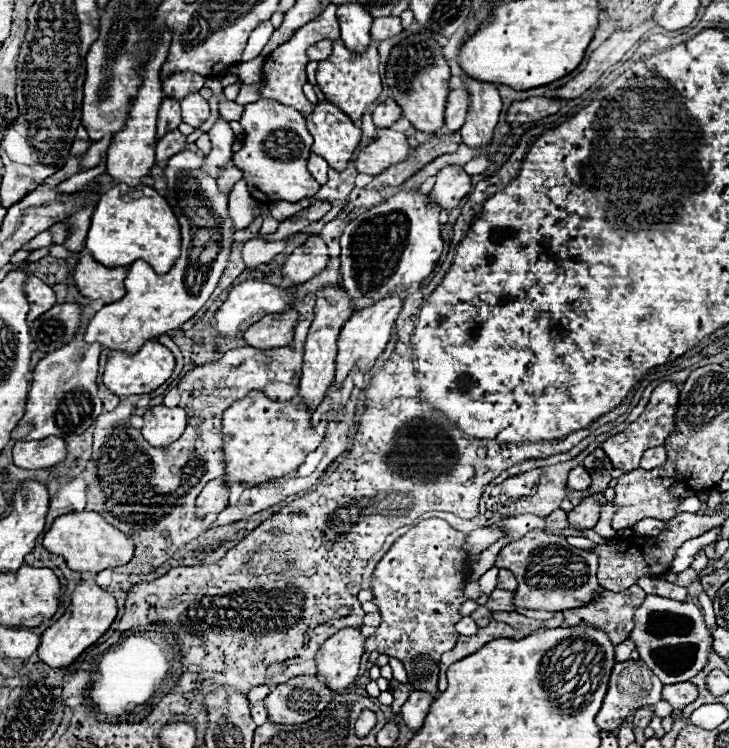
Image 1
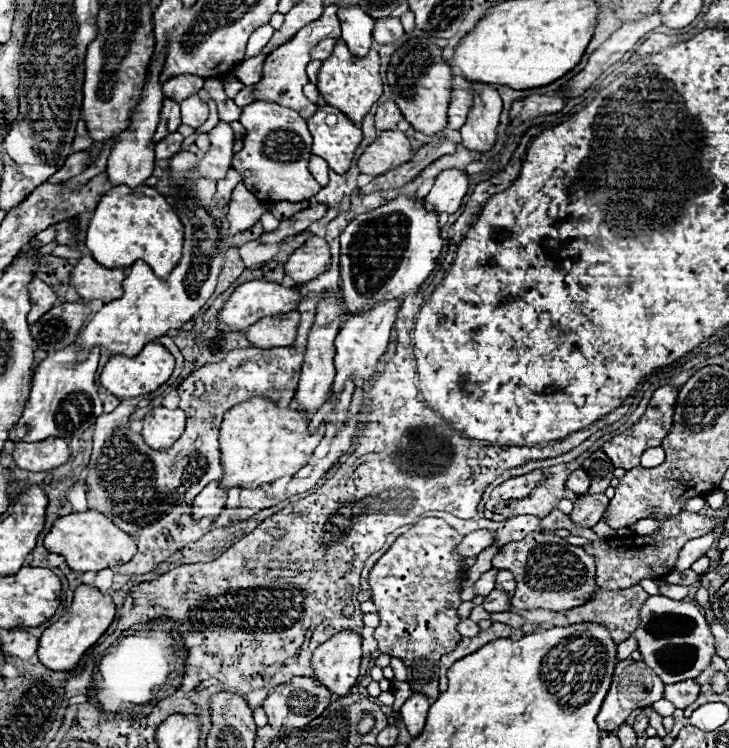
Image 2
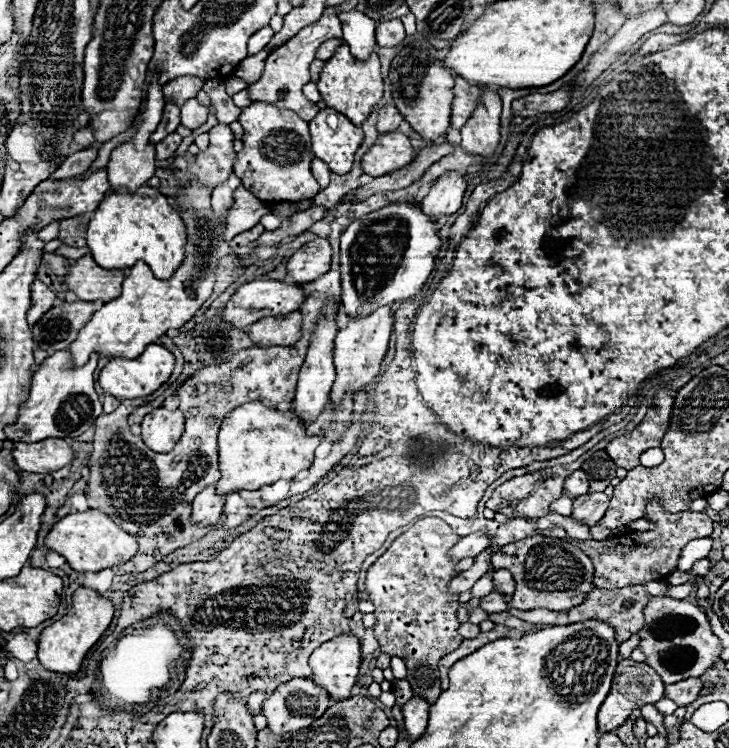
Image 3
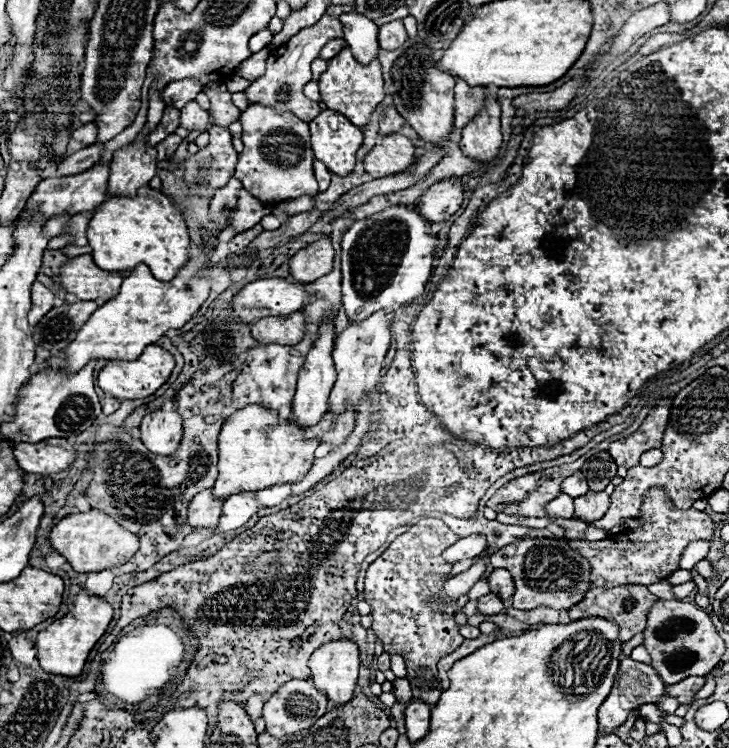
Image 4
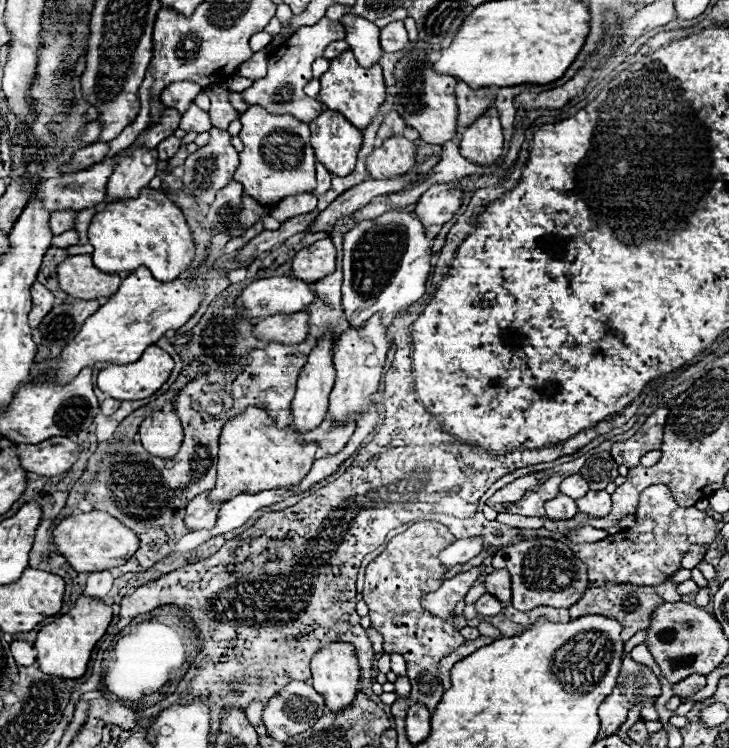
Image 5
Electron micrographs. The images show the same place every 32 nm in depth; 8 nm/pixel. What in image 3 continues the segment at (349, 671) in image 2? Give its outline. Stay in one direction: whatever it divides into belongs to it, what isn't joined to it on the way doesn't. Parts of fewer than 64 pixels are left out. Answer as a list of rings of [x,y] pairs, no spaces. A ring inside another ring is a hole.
[[[348,634],[336,636],[312,652],[312,680],[324,688],[332,700],[346,700],[356,686],[360,660],[358,638]]]

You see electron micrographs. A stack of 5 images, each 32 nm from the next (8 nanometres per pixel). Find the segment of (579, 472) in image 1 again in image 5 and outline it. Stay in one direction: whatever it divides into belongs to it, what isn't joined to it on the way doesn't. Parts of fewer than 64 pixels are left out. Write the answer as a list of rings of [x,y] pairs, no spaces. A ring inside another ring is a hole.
[[[574,474],[574,476],[568,476],[562,484],[560,484],[560,494],[566,494],[570,498],[580,498],[588,492],[588,482],[580,476],[580,474]]]

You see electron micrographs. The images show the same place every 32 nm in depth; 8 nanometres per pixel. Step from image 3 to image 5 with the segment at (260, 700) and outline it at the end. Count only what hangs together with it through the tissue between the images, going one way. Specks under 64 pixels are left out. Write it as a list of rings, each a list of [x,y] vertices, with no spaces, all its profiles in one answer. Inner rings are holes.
[[[252,702],[252,704],[250,704],[250,708],[246,710],[246,718],[250,720],[250,724],[252,724],[254,728],[260,724],[260,718],[262,718],[262,710],[264,710],[264,706],[262,706],[260,702]]]

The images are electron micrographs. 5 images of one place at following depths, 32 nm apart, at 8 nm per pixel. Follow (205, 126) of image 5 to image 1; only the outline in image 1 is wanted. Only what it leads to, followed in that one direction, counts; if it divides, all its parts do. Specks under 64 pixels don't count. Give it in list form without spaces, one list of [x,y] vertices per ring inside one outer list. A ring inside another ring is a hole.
[[[198,94],[186,96],[182,102],[182,122],[198,128],[210,116],[210,107],[207,100],[200,98]]]

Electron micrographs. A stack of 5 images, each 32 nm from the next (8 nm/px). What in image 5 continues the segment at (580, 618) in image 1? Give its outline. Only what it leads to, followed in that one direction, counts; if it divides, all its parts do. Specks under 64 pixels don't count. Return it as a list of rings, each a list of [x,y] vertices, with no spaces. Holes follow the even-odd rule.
[[[608,584],[608,586],[590,586],[584,596],[570,606],[570,616],[586,616],[586,614],[600,614],[614,618],[622,624],[622,640],[632,638],[636,632],[646,630],[652,620],[652,612],[664,604],[664,600],[654,592],[652,586],[636,586],[636,584]]]

